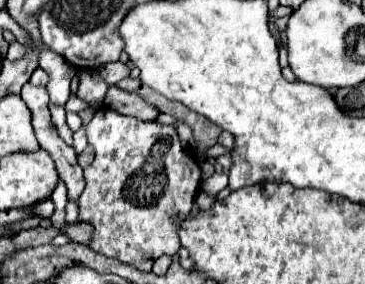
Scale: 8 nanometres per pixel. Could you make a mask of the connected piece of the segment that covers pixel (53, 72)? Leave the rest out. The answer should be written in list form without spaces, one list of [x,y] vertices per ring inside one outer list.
[[[45,45],[37,53],[39,53],[39,67],[49,75],[47,91],[49,91],[51,103],[63,107],[67,103],[69,95],[71,95],[69,83],[71,83],[73,75],[77,73],[77,69],[71,67],[61,55],[57,55],[55,51],[47,49]]]

